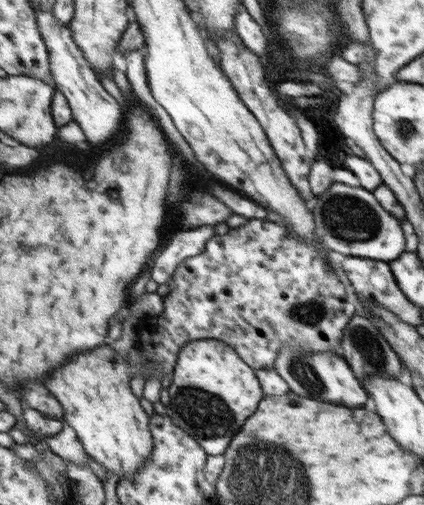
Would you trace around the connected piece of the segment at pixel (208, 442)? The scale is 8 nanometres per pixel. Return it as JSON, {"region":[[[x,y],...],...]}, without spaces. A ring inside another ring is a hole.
{"region":[[[205,339],[184,346],[173,383],[165,392],[165,403],[167,415],[183,430],[194,435],[209,455],[223,455],[231,438],[257,410],[257,404],[264,395],[253,368],[243,362],[232,346]]]}

